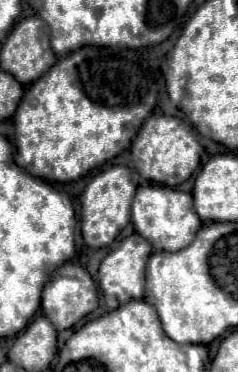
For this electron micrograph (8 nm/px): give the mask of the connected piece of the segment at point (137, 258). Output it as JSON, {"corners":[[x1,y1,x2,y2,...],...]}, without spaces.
{"corners":[[133,233,125,237,117,249,113,249,99,265,99,287,105,297,105,305,109,309,117,309,119,305,131,301,131,299,141,299,143,289,145,289,145,263,147,257,151,255,151,243,143,239,139,233]]}

